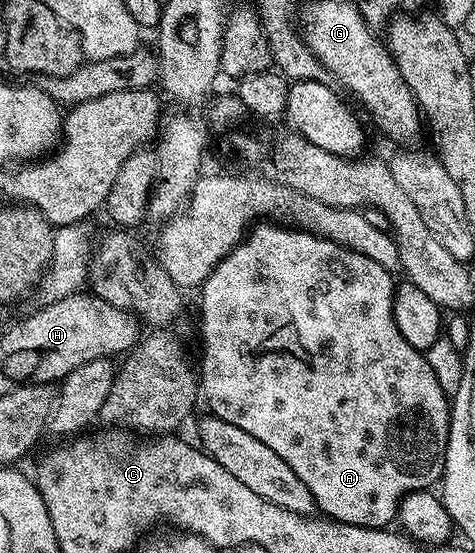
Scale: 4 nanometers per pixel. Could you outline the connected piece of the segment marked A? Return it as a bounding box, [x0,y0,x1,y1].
[198,221,451,528]

